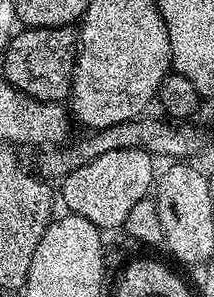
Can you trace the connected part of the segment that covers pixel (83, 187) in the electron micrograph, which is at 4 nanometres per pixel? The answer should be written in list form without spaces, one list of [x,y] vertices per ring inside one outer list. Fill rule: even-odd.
[[[141,148],[117,149],[116,152],[102,153],[88,164],[81,165],[61,180],[63,203],[72,215],[80,215],[94,227],[122,228],[125,217],[133,210],[137,201],[148,198],[157,179],[156,160],[152,154]]]

